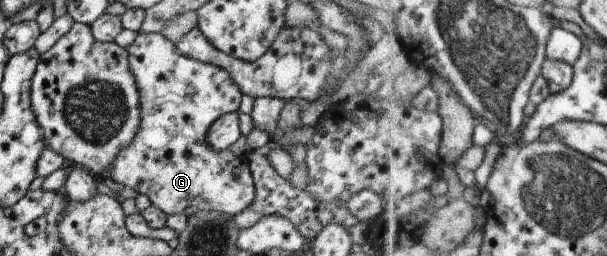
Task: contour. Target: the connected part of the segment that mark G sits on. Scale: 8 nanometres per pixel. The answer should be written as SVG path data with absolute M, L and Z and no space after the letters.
M138 32L134 41L127 47L126 51L129 68L133 73L133 78L138 88L139 104L141 105L141 120L133 140L124 149L118 152L113 164L107 170L108 173L105 173L107 180L115 181L116 183L120 183L120 185L126 185L126 187L132 187L132 189L136 190L139 194L142 193L146 195L151 205L163 211L166 216L174 213L182 213L182 215L188 217L197 211L204 210L214 210L234 216L242 210L245 210L255 198L254 182L248 167L246 155L236 157L236 155L233 155L229 150L219 152L210 149L210 146L206 145L205 142L206 130L217 117L230 112L237 112L239 109L241 93L239 92L238 86L230 79L229 73L226 73L223 69L213 66L212 64L205 64L179 54L175 45L171 41L168 41L161 33L145 34Z

